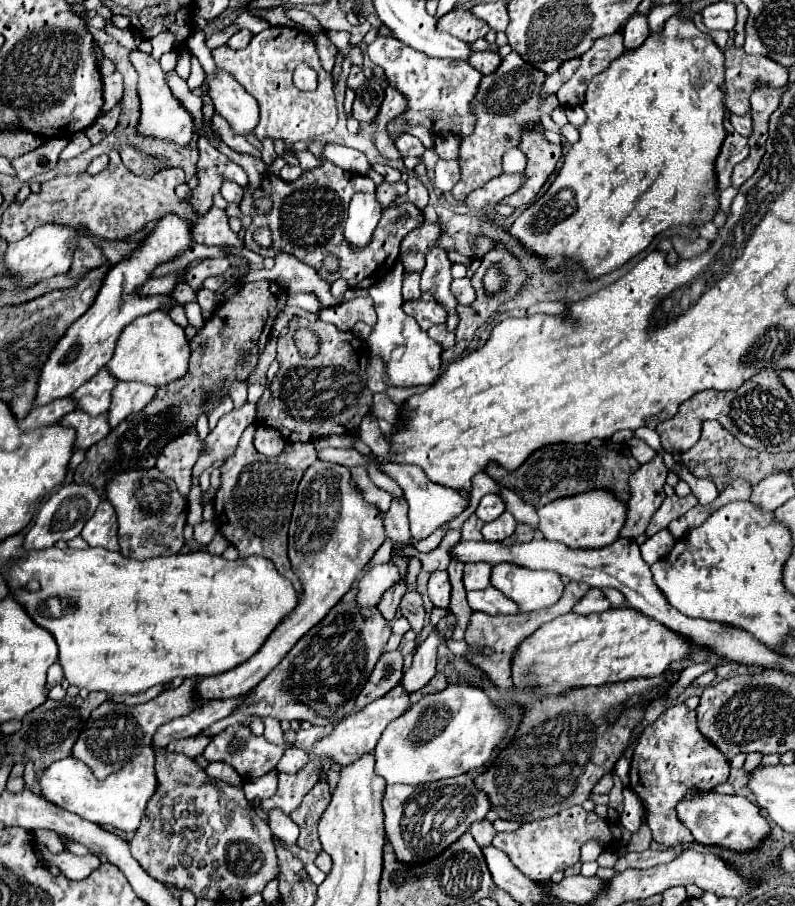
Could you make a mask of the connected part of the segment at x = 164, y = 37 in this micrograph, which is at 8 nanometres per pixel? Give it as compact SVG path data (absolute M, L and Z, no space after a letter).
M169 31L161 32L150 40L152 44L151 56L155 60L159 60L164 53L172 51L174 47L175 35Z

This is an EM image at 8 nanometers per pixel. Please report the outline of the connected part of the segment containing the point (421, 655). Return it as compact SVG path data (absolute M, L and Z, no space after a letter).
M433 630L427 640L419 646L419 650L413 656L411 668L403 674L403 688L407 692L415 692L423 688L433 676L435 676L435 660L437 660L437 648L441 642L447 642L449 638L441 630Z

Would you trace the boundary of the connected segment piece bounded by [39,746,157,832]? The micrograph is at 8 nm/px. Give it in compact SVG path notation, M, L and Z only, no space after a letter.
M145 746L141 754L133 758L129 764L125 764L119 772L113 772L105 780L97 780L91 768L87 768L87 764L75 758L65 758L65 760L53 762L41 774L39 786L41 786L41 794L49 802L69 812L75 812L85 820L91 820L99 826L111 824L113 828L119 828L123 832L135 832L139 828L139 822L145 816L147 800L151 800L157 788L157 776L155 776L153 764L155 764L153 748Z

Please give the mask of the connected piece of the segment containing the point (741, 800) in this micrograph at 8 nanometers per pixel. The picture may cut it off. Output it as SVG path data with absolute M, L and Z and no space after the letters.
M689 790L687 796L677 804L677 816L691 830L695 840L703 844L721 844L737 852L755 848L771 830L769 822L749 798L737 794L727 796L715 790Z

